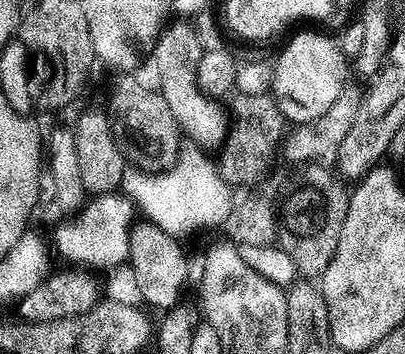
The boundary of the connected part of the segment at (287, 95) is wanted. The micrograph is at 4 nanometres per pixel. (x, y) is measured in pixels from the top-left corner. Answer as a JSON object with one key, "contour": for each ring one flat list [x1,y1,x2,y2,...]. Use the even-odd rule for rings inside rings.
{"contour":[[298,33,282,49,274,66,274,88,272,96,285,120,301,123,320,119,324,111,338,99,347,88,348,55,341,44,326,33]]}

